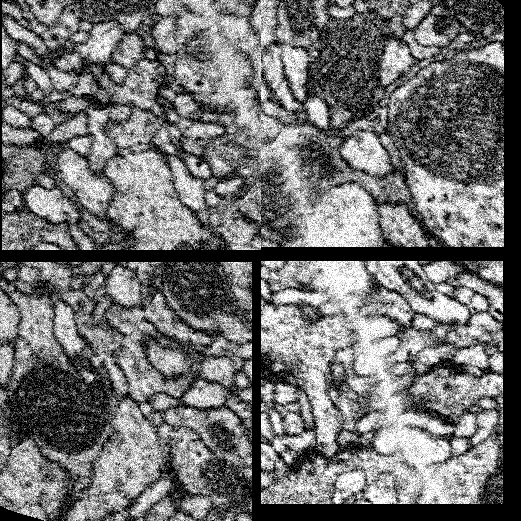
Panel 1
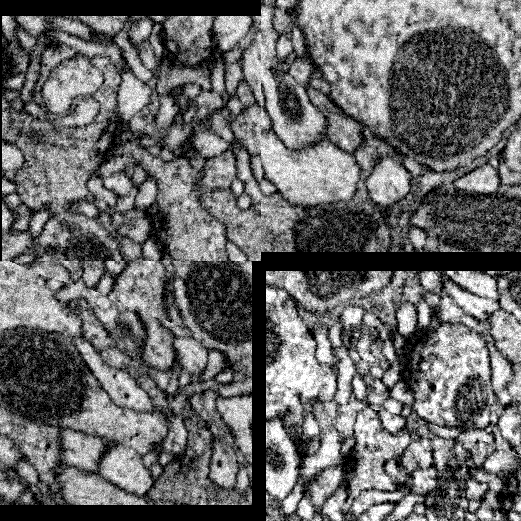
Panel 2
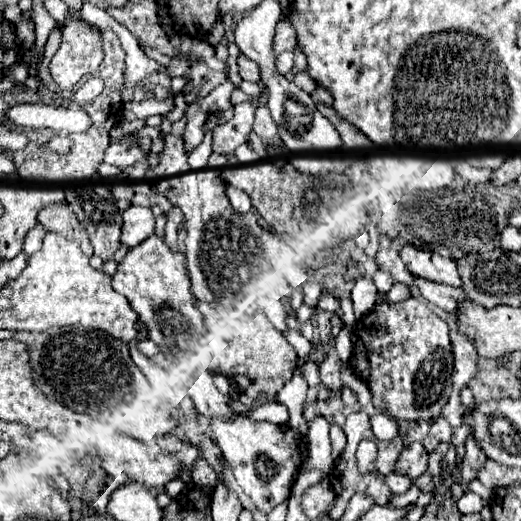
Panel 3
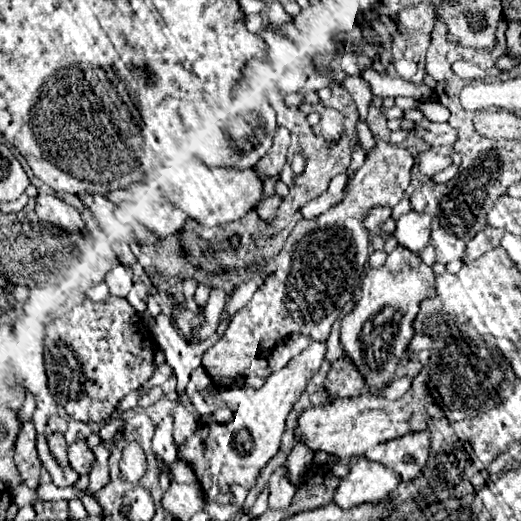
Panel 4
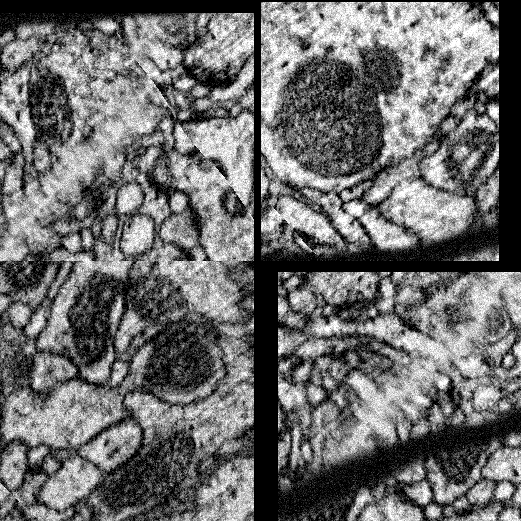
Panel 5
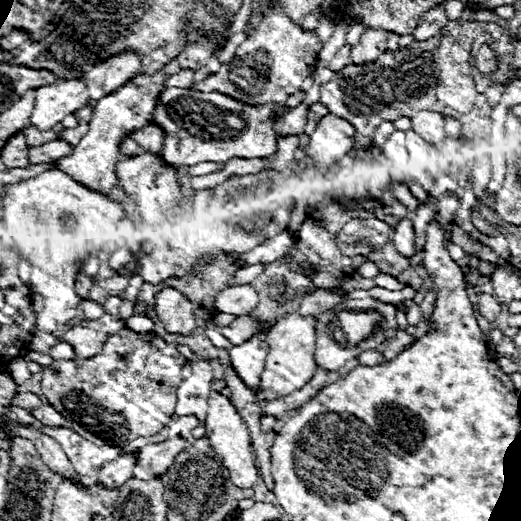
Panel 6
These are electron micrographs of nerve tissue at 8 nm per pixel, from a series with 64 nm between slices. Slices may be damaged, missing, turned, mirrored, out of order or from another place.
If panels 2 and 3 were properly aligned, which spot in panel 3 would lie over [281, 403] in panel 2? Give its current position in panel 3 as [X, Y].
[270, 406]

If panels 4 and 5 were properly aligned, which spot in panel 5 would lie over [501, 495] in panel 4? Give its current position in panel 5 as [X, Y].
[218, 487]

